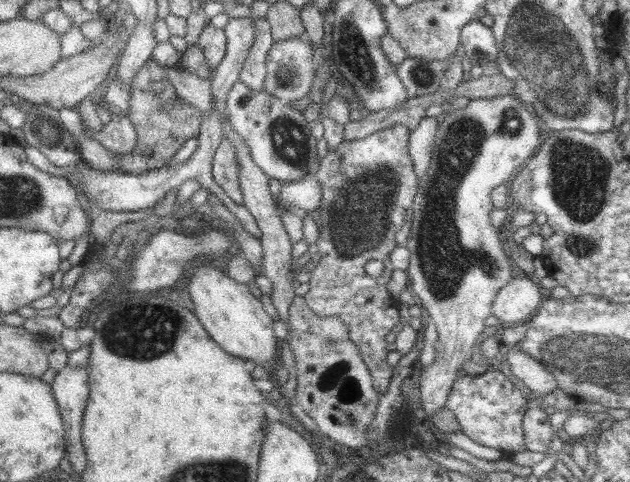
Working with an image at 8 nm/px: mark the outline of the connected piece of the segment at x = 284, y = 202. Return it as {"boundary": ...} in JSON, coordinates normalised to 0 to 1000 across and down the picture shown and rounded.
{"boundary":[[[486,359],[467,378],[448,382],[440,419],[443,427],[476,434],[484,442],[505,438],[511,415],[511,390],[502,373],[500,359]]]}

